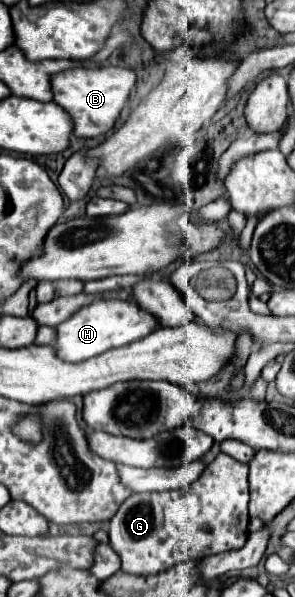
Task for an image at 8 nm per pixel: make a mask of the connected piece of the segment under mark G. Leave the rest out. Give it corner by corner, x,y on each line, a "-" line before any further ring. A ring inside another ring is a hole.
219,453
189,487
127,497
109,521
111,547
121,557
121,571
157,575
189,559
241,549
247,541
249,525
247,471
245,463

